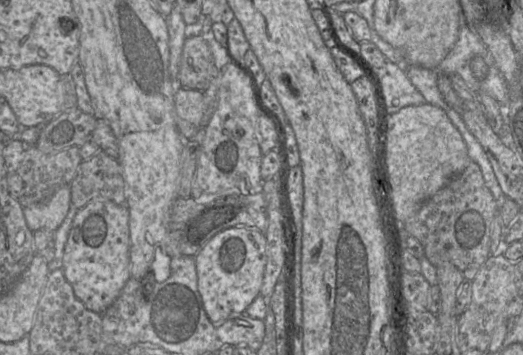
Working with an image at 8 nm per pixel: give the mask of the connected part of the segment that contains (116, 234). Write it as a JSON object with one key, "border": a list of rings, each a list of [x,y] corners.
{"border":[[[93,199],[72,221],[62,258],[62,271],[84,306],[103,314],[119,296],[130,277],[129,210],[108,199]]]}

